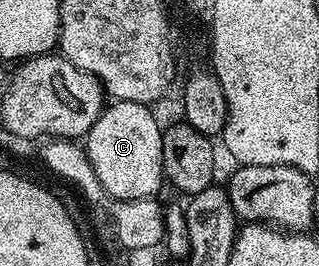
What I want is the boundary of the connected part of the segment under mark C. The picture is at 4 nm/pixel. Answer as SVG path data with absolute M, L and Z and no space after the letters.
M117 101L104 105L101 116L95 121L93 128L89 128L85 139L85 149L89 156L89 164L93 164L93 172L97 172L97 180L108 199L128 202L138 198L153 198L160 193L158 190L165 186L163 131L164 127L153 118L150 106Z

